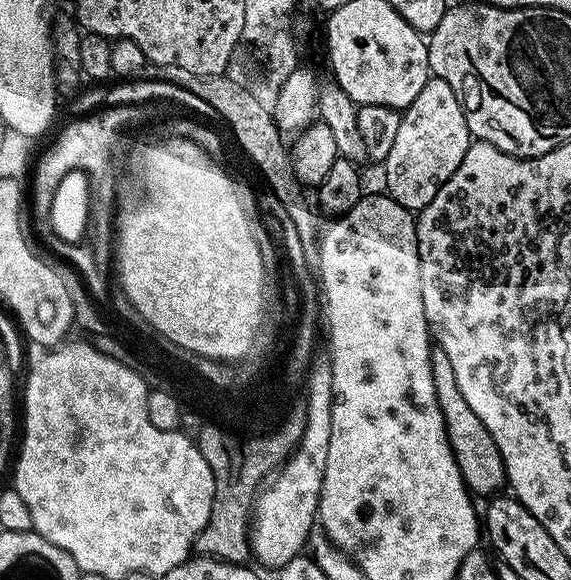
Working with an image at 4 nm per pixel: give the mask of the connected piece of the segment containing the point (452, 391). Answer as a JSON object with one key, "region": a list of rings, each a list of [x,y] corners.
{"region":[[[434,348],[431,352],[431,375],[435,379],[435,399],[439,399],[439,411],[443,411],[447,439],[451,443],[455,463],[459,463],[459,475],[463,475],[470,494],[478,498],[492,498],[495,491],[504,490],[507,485],[503,455],[499,455],[499,447],[495,447],[491,431],[483,427],[479,415],[475,415],[475,411],[471,411],[467,404],[467,399],[463,399],[463,391],[459,391],[459,382],[455,380],[455,367],[451,367],[451,359],[447,359],[447,354],[439,348]]]}

